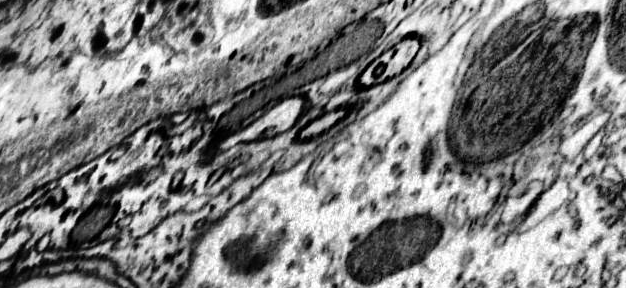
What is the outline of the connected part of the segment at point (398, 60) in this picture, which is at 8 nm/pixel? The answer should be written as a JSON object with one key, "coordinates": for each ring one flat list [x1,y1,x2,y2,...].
{"coordinates":[[416,37,402,39,390,51,384,51,376,61,372,61,364,69,364,73,358,77,358,87,372,87,398,75,412,63,418,47,420,47,420,39]]}

